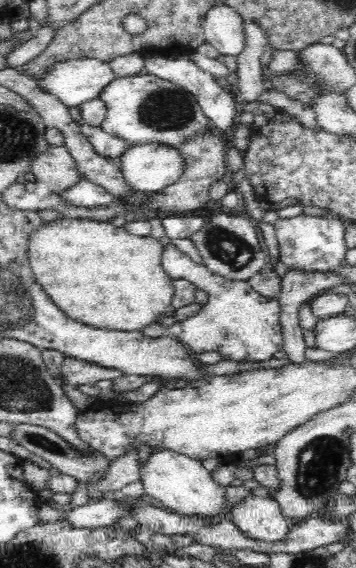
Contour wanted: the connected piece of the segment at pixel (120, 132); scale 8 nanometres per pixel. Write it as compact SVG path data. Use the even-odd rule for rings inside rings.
M152 74L116 78L99 97L107 109L101 128L117 139L124 140L129 146L159 143L176 148L196 132L210 129L209 119L192 94Z

